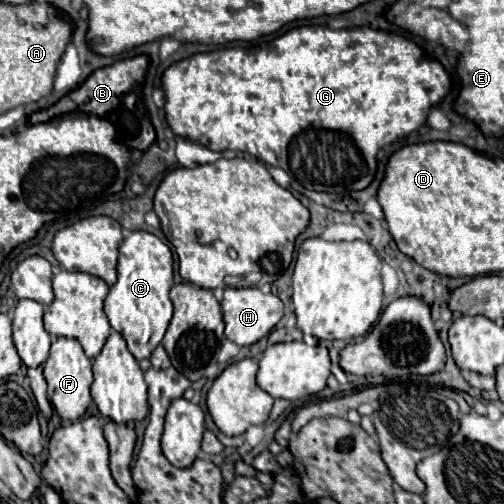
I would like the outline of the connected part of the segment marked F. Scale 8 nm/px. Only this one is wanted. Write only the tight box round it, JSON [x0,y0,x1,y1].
[44,338,92,420]

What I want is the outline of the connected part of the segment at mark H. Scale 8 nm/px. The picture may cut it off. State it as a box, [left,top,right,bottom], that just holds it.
[222,288,284,346]

